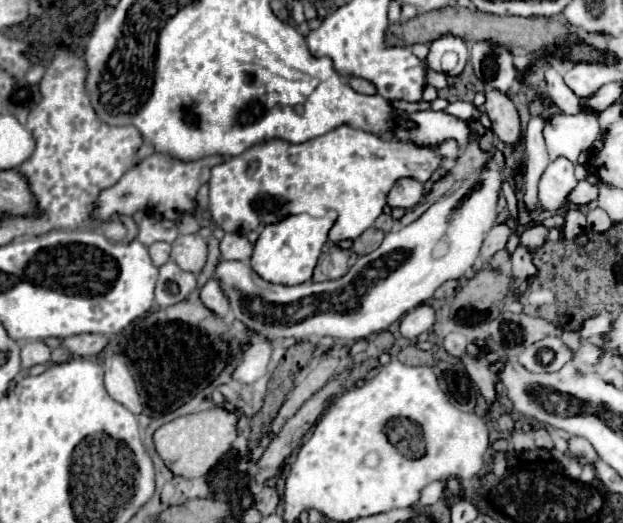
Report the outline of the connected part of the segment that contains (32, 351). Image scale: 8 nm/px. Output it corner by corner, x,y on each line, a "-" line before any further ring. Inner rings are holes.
27,342
21,348
21,366
31,368
35,364
47,364
49,356
51,356
51,350
43,342

